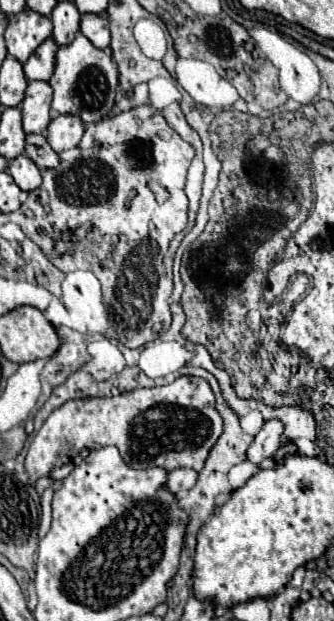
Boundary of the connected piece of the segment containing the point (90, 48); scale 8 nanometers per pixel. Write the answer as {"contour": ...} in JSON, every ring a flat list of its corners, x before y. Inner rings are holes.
{"contour":[[79,33,73,43,69,43,67,47,59,47,55,73,49,83,53,87,53,113,71,113,79,115,83,123,95,123,109,115,115,105,119,71,111,55,107,55,103,49,97,49,83,33]]}

